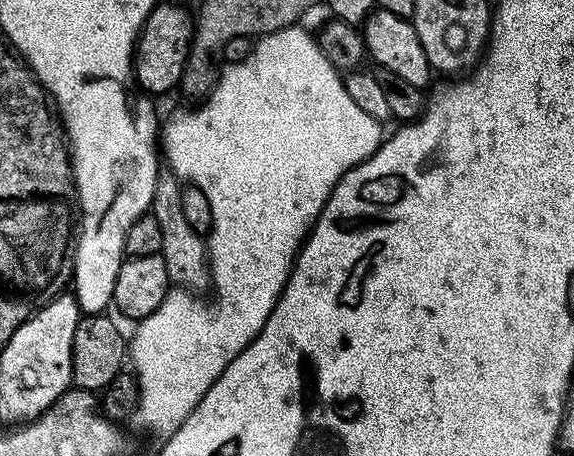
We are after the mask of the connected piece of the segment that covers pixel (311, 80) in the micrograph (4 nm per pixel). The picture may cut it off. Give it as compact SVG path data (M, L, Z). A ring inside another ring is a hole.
M297 24L287 26L273 34L263 35L260 42L253 48L252 52L241 62L229 61L221 69L220 78L216 82L211 94L203 99L202 104L197 110L176 110L168 118L168 123L162 126L162 158L168 161L167 169L180 179L181 183L191 184L202 188L206 192L206 200L210 200L210 212L214 212L214 224L211 234L206 238L206 249L208 261L210 263L210 282L216 286L216 299L213 302L204 303L203 297L189 292L183 288L169 289L168 294L150 312L150 316L139 319L135 323L136 335L130 338L130 366L134 371L136 382L140 386L140 402L135 410L134 422L140 426L145 426L152 434L167 436L173 434L183 422L194 412L194 408L206 396L206 392L226 372L226 368L233 360L244 351L250 343L262 332L270 312L274 312L274 304L278 304L280 294L284 290L284 285L292 277L292 265L296 262L296 255L300 252L300 247L304 244L304 239L312 230L312 226L319 218L322 208L328 202L328 197L334 192L338 180L346 172L350 172L358 164L362 164L373 152L379 148L382 141L381 123L374 120L374 116L366 116L354 100L346 92L341 75L338 73L331 60L320 51L319 41L312 38L303 30L303 25Z

